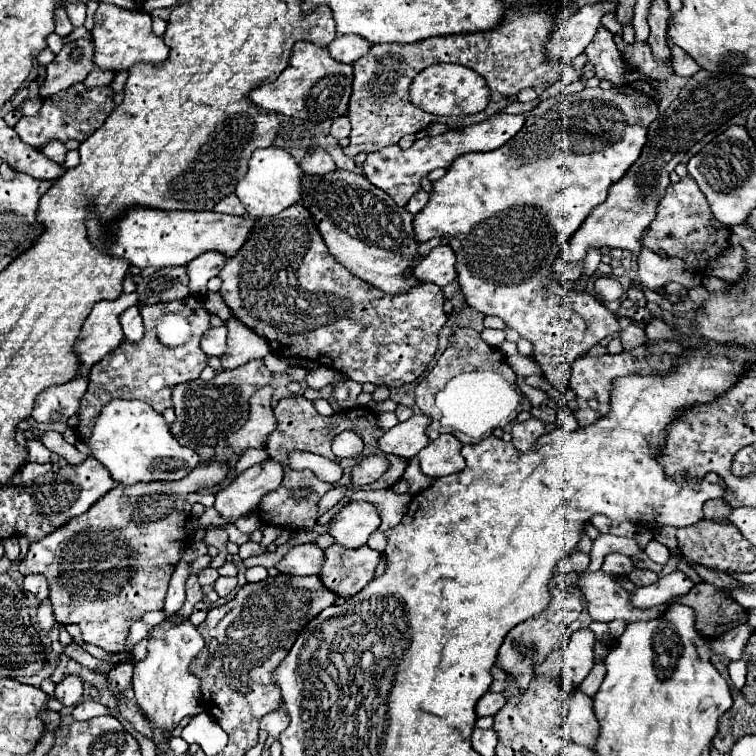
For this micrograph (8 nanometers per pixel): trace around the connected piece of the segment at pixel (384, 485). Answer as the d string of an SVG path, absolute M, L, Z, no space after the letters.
M385 455L385 457L387 457L389 463L391 463L389 471L387 471L383 477L379 477L375 483L367 485L367 489L389 489L389 487L393 487L393 485L403 477L405 467L409 465L409 461L407 461L407 459L401 459L401 457L397 457L397 455Z

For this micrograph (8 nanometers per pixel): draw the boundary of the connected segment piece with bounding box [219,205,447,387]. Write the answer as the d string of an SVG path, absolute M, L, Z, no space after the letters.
M293 205L273 217L257 219L247 243L235 257L227 259L219 279L223 281L219 293L233 317L267 339L273 355L283 359L319 359L321 365L331 367L357 383L369 381L373 385L401 387L417 381L433 361L437 353L437 333L447 323L447 315L443 313L445 297L439 287L419 283L405 295L387 295L351 275L329 255L311 213L301 205Z

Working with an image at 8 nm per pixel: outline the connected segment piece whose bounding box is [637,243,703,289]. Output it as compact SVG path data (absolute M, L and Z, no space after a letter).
M643 243L637 263L637 278L647 289L659 289L671 281L681 283L687 289L693 289L699 287L703 281L701 275L689 275L689 271L685 271L685 265L679 259L657 255Z

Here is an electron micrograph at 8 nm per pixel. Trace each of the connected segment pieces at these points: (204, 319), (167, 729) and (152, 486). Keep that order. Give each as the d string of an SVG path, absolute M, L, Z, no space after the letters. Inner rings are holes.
M191 297L191 303L183 301L171 301L171 303L157 303L157 305L140 305L140 314L145 324L145 337L139 343L131 343L131 341L123 341L115 351L111 351L107 357L103 357L97 365L91 367L89 371L89 389L85 391L81 405L79 405L78 426L76 427L79 437L83 441L88 441L91 437L91 427L99 415L99 411L103 409L103 405L107 405L111 399L141 399L145 403L149 403L157 413L163 413L165 409L173 407L171 401L171 389L179 383L185 381L193 381L199 379L201 371L207 367L207 359L205 353L199 347L199 339L203 337L203 333L209 329L209 313L203 307L203 301L197 297ZM179 311L183 313L191 327L193 333L189 337L187 343L177 345L177 347L167 347L157 339L157 321L167 315ZM123 353L123 355L117 355ZM119 357L123 357L123 361L119 363Z
M167 617L161 625L157 625L149 639L149 655L147 659L139 661L133 675L133 691L135 701L141 707L143 715L163 733L161 741L171 739L171 731L183 717L199 715L205 711L201 707L201 691L199 679L189 673L191 659L205 647L203 637L199 635L197 627L189 621L175 625L171 617Z
M205 461L181 481L153 481L129 487L117 485L113 491L101 497L85 515L75 517L67 525L43 537L39 543L33 543L27 557L19 563L19 571L21 575L37 573L47 579L53 615L59 625L79 625L83 641L97 645L107 653L127 651L125 639L129 637L129 627L147 611L163 609L169 577L189 541L185 529L187 515L183 509L185 497L189 493L219 485L227 477L227 473L227 461Z

